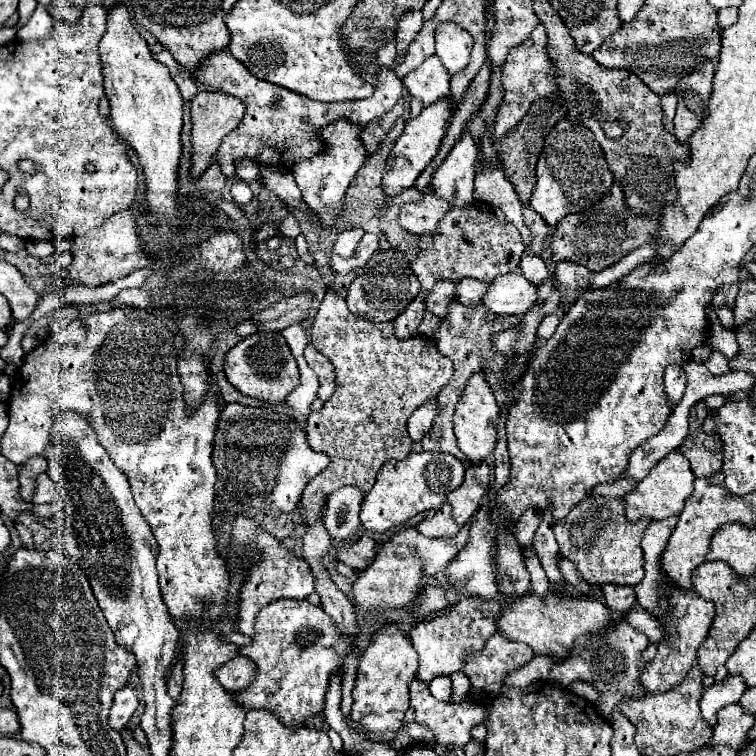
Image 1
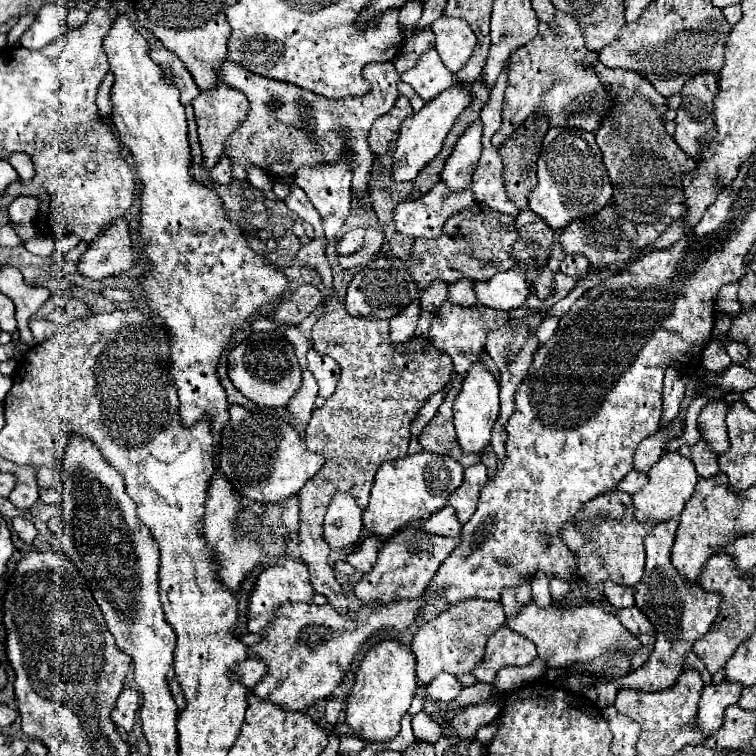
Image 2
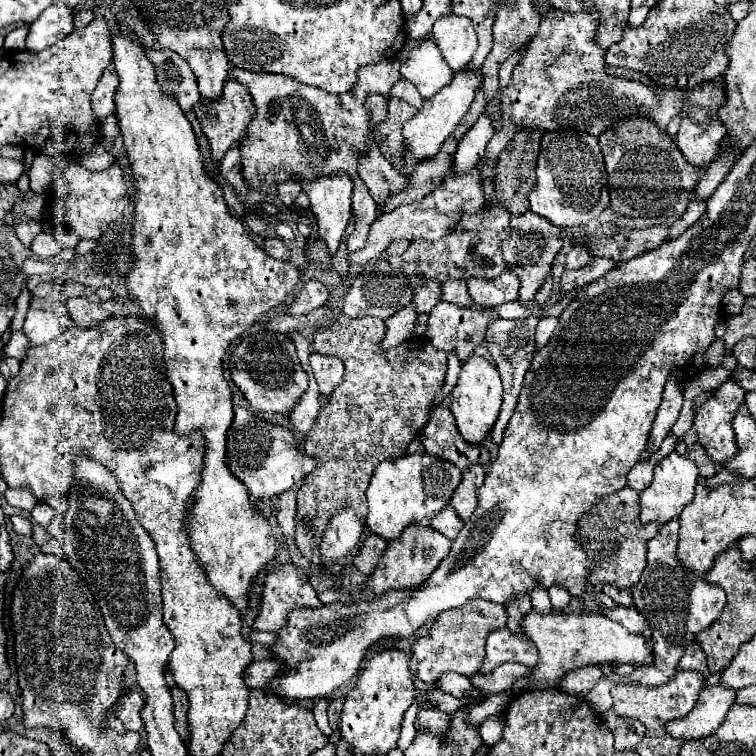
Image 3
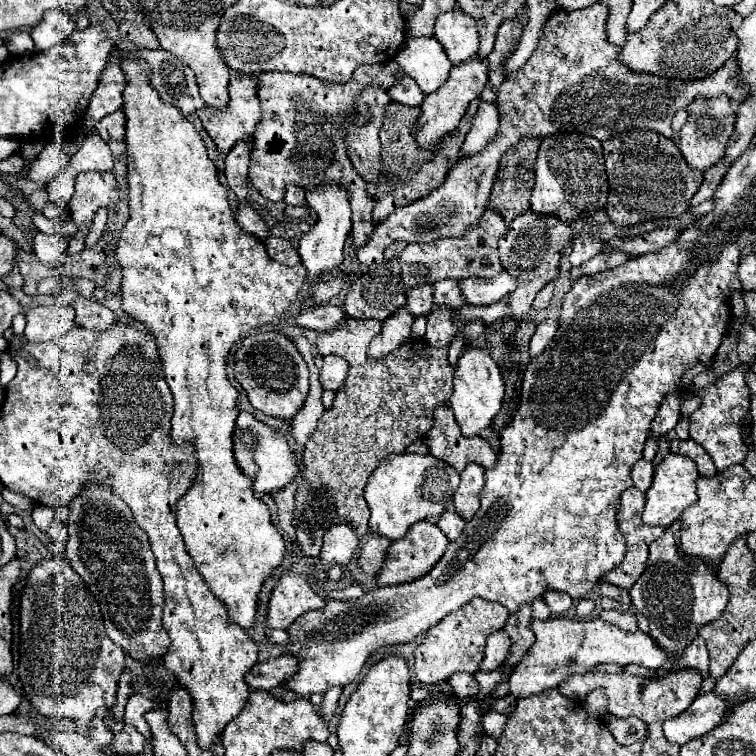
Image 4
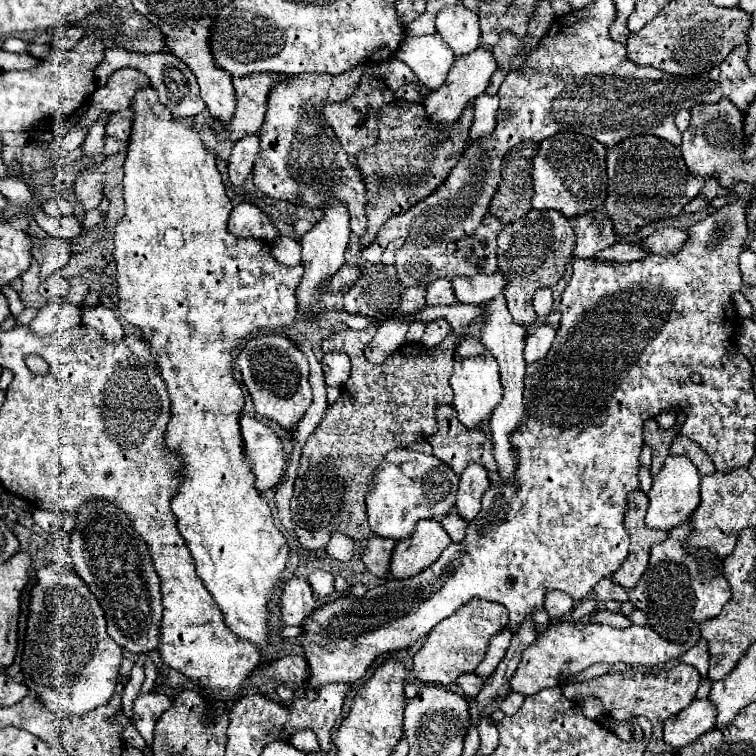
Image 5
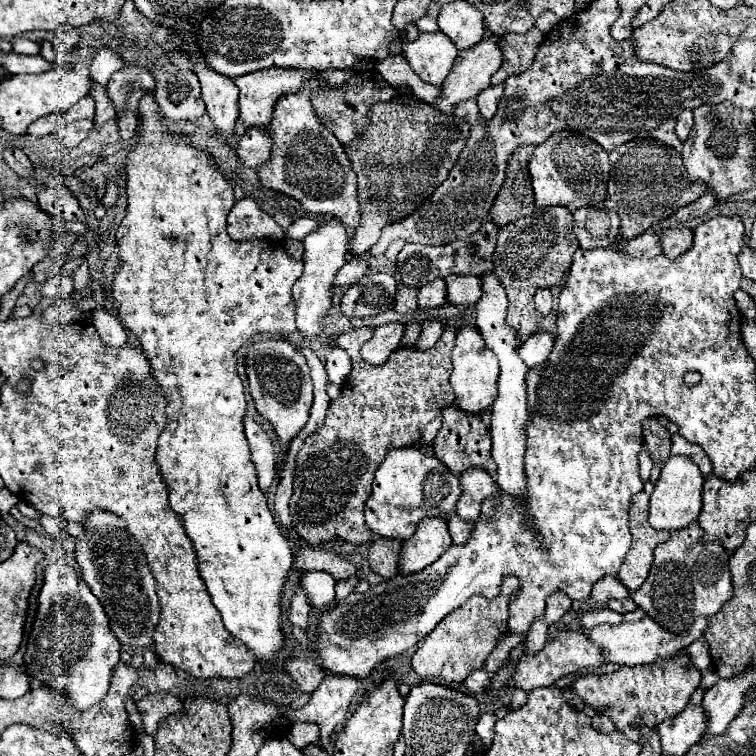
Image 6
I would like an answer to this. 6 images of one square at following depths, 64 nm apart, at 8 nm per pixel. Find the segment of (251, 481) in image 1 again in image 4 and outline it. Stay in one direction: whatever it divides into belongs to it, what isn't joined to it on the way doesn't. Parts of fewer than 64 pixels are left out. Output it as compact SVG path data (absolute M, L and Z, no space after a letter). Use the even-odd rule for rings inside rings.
M240 412L236 418L236 428L232 434L234 440L234 460L240 466L244 474L252 480L252 488L256 494L272 494L288 486L300 468L300 462L294 454L294 450L288 446L288 440L282 432L266 426L258 418L254 418L248 412Z

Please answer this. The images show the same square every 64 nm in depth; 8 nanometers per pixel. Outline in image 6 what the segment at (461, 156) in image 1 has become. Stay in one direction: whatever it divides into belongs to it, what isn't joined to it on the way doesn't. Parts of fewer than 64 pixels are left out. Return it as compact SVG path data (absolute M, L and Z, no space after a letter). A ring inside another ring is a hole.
M500 84L500 86L490 86L484 92L480 92L480 96L476 96L482 124L488 124L492 120L492 116L496 114L496 106L502 98L502 92L504 92L504 86Z

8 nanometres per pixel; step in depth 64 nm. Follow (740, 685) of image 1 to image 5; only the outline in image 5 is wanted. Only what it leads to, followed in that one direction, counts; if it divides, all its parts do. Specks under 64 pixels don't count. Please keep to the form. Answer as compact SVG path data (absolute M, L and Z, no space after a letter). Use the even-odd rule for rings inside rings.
M696 698L676 718L664 722L664 742L676 750L684 744L692 744L692 740L716 726L714 718L716 708L712 708L712 702L708 698Z

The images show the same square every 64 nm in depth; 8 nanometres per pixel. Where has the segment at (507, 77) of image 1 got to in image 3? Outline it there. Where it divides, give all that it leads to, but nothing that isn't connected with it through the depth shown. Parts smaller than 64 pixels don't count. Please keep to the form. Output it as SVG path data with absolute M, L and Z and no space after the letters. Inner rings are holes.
M550 10L540 20L536 38L524 50L522 60L512 72L510 84L502 98L502 130L492 136L486 156L498 158L514 134L524 126L538 126L542 130L578 130L600 136L614 122L632 114L654 120L660 128L682 110L686 90L664 88L658 84L644 86L636 80L608 76L604 72L604 52L596 42L598 12L562 12Z

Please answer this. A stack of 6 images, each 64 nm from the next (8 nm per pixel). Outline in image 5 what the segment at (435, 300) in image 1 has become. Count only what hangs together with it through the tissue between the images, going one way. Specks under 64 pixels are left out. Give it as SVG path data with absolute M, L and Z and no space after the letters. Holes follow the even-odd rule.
M414 286L414 288L406 288L406 290L402 292L400 312L402 312L402 314L418 314L418 312L420 312L420 310L426 306L424 292L426 292L426 286Z

